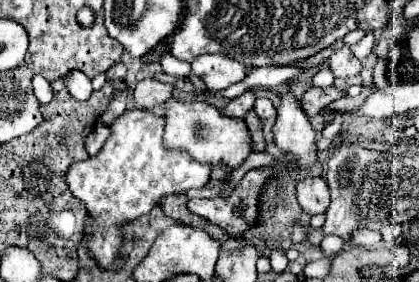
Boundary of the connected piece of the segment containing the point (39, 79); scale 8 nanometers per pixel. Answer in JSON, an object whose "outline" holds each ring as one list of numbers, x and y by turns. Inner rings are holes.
{"outline":[[35,75,32,79,34,94,41,104,49,103,53,96,54,90,51,83,41,75]]}

